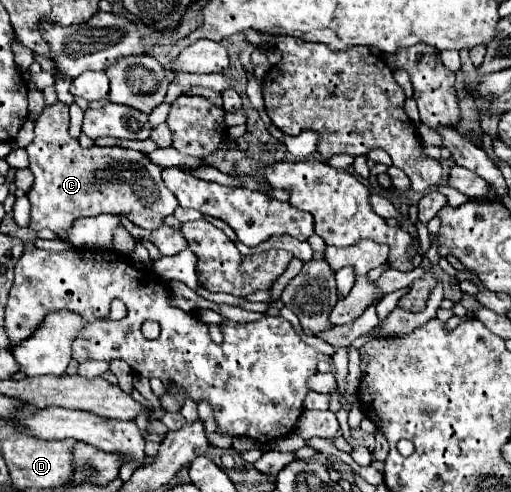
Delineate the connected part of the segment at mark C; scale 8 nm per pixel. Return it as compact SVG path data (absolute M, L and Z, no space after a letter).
M63 103L45 107L41 117L35 121L35 139L27 147L27 153L31 161L29 169L35 175L35 185L27 195L31 201L29 229L33 231L51 229L57 233L57 229L69 229L69 225L73 225L73 221L79 217L101 215L101 213L123 215L133 225L147 229L147 231L155 231L163 225L165 217L173 215L175 207L179 205L177 197L169 189L165 189L161 181L163 169L153 165L145 153L123 149L123 147L97 147L97 145L93 145L91 149L83 149L79 141L69 135L69 107Z

